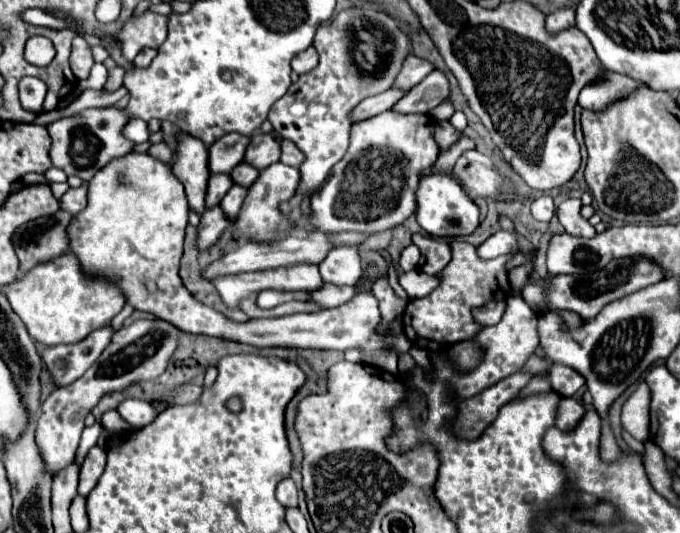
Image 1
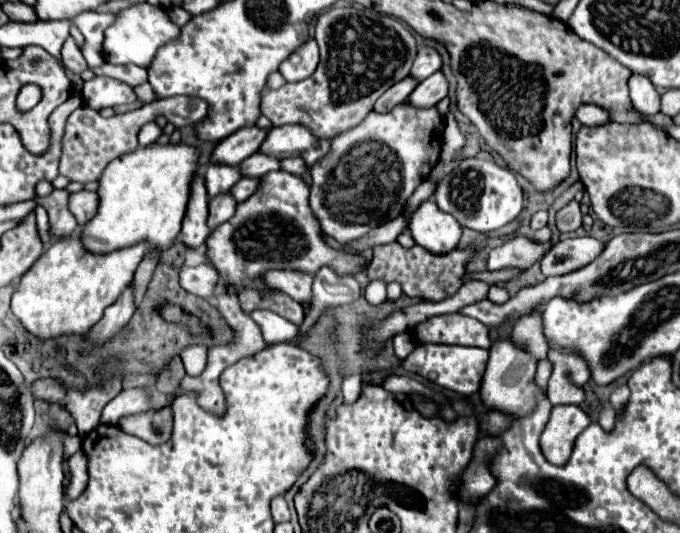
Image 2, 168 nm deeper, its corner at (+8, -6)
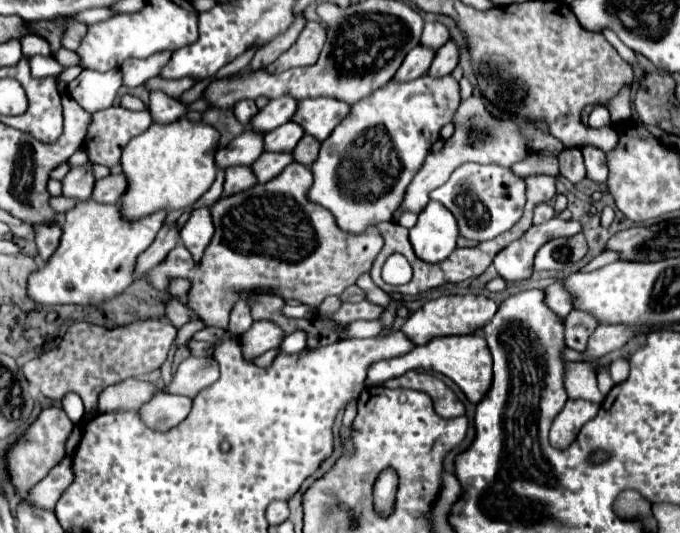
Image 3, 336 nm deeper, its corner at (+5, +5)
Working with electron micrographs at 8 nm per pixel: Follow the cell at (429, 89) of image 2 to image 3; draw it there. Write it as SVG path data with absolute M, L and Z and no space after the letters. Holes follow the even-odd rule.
M447 40L435 54L435 60L429 68L429 74L439 78L439 76L447 76L453 72L453 68L457 66L459 62L459 48L453 40Z

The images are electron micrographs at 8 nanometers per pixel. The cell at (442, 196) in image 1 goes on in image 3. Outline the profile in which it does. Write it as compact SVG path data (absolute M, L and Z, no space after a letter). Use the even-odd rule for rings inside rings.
M429 202L427 208L419 214L417 224L409 230L409 240L415 254L427 262L437 264L443 262L457 244L457 224L451 212L443 208L443 204Z

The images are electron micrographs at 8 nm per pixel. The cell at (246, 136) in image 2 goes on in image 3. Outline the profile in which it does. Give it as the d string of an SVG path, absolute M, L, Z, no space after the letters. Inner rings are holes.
M279 96L275 100L269 100L269 104L251 120L249 128L255 128L257 132L267 134L277 126L289 122L297 112L297 104L299 100L293 96Z

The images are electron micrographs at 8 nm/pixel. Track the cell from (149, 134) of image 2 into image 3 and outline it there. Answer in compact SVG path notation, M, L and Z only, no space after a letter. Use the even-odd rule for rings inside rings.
M155 90L149 94L149 110L155 122L159 124L169 124L187 114L187 106L181 100L169 98L167 94Z

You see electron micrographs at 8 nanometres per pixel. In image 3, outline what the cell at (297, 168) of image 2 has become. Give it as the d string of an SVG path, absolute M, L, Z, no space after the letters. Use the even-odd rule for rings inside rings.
M305 134L303 140L299 140L299 144L295 146L293 150L293 156L297 162L305 164L305 166L311 166L319 154L319 148L321 148L321 142L315 140L315 136L311 134Z

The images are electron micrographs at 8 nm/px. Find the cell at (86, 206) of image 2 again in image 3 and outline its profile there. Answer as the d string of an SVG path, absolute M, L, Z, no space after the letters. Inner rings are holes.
M117 174L117 176L107 176L103 180L97 180L93 196L103 204L111 204L111 202L115 204L125 194L125 190L127 190L127 178L125 174Z

